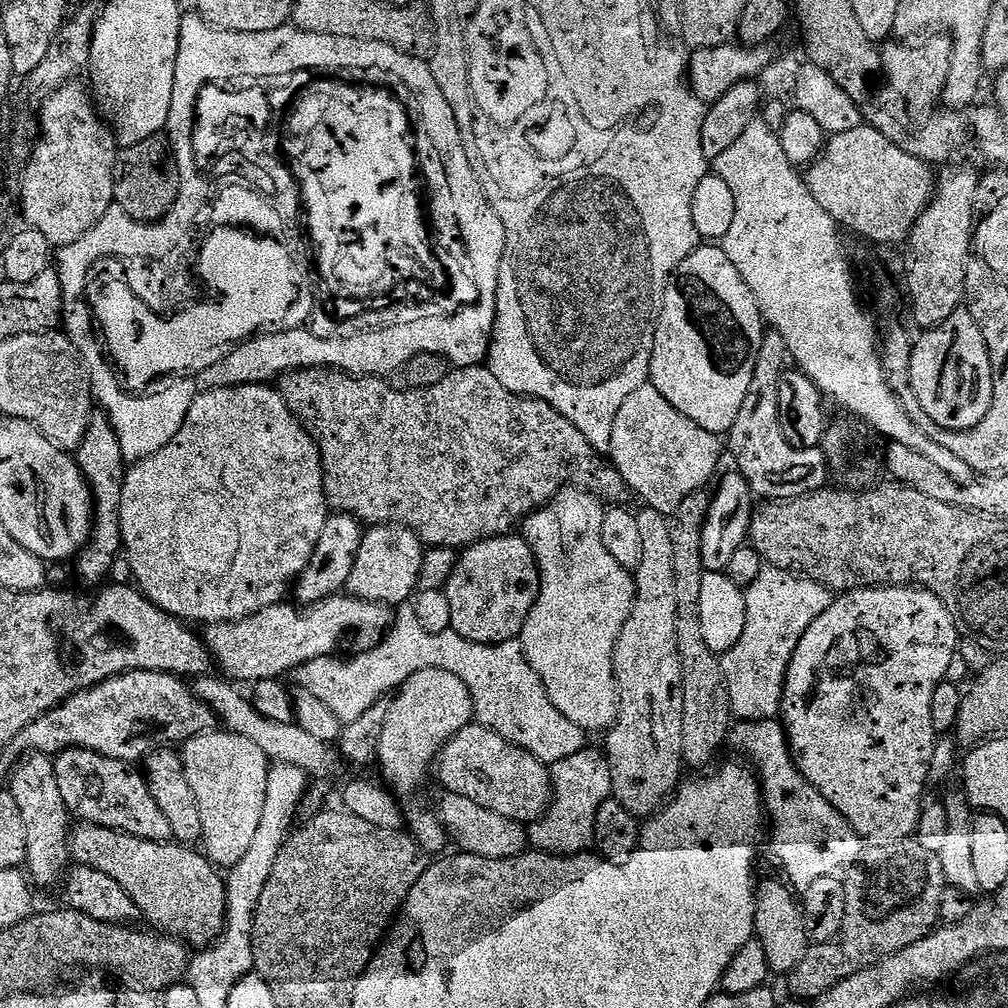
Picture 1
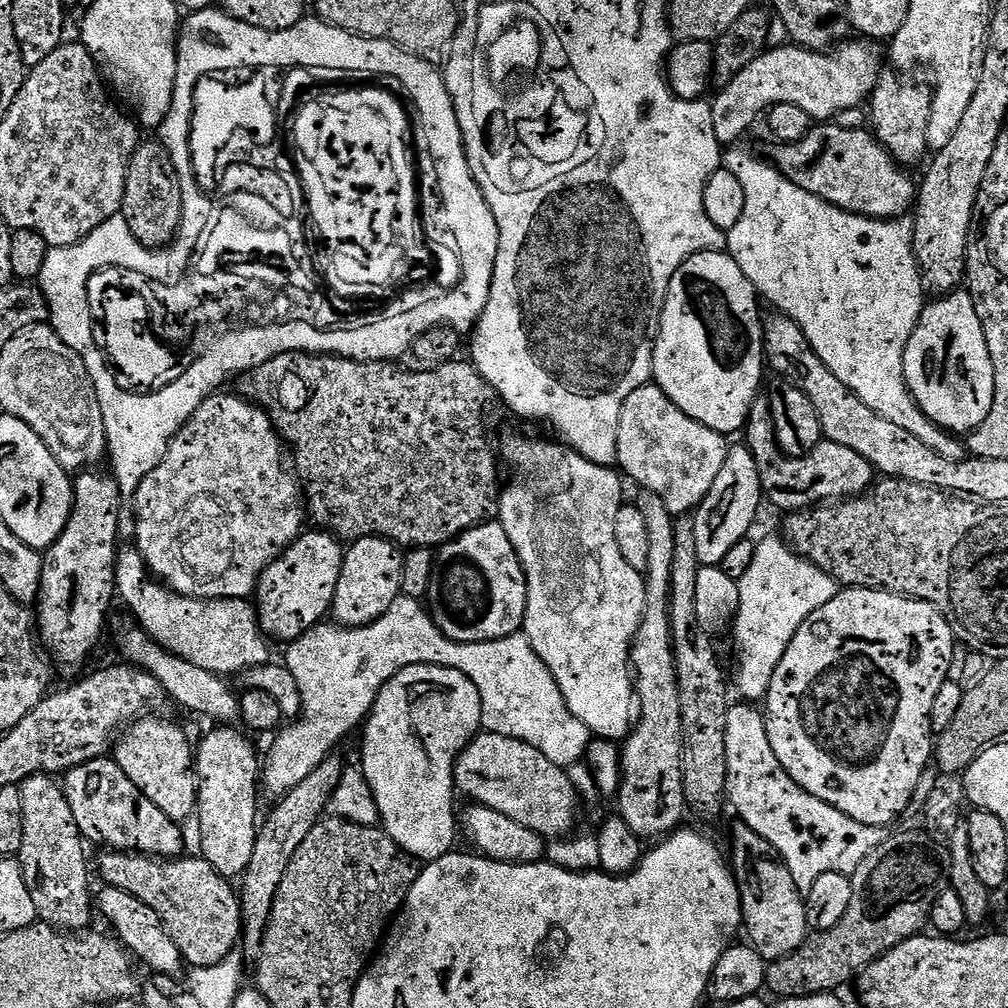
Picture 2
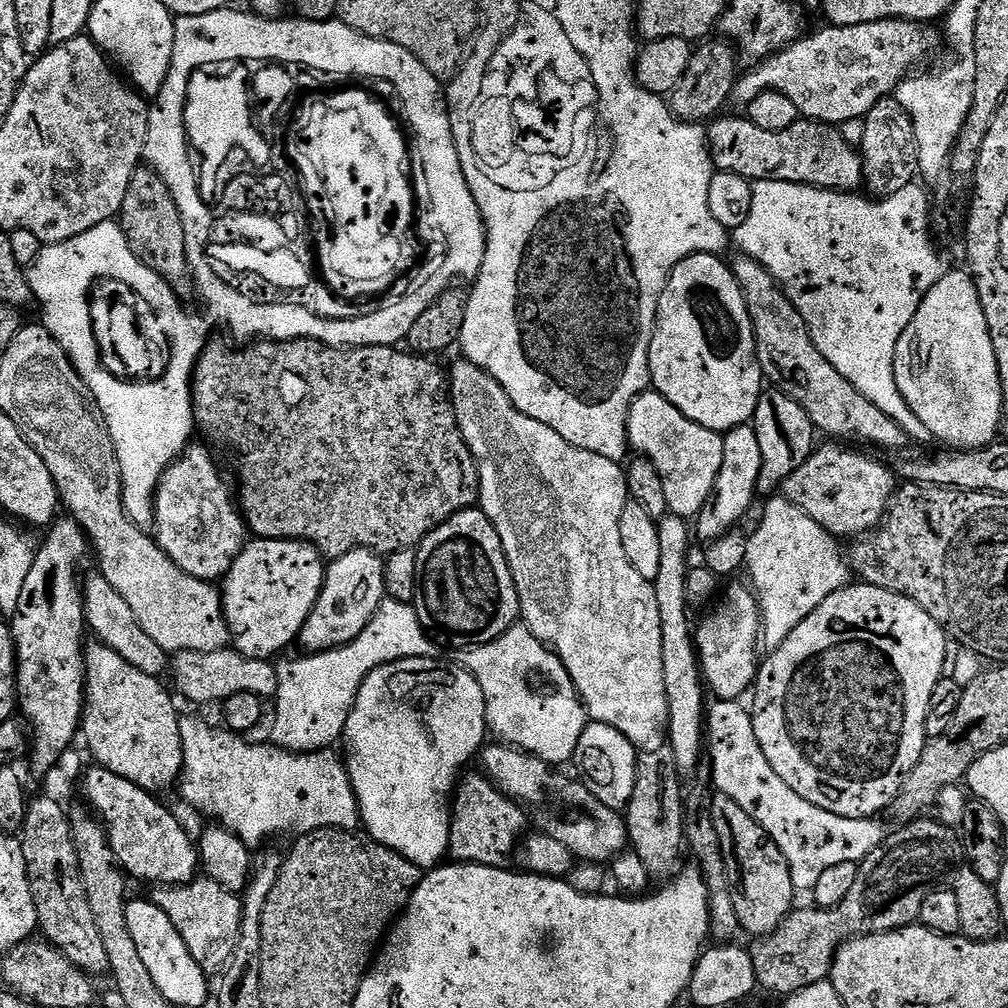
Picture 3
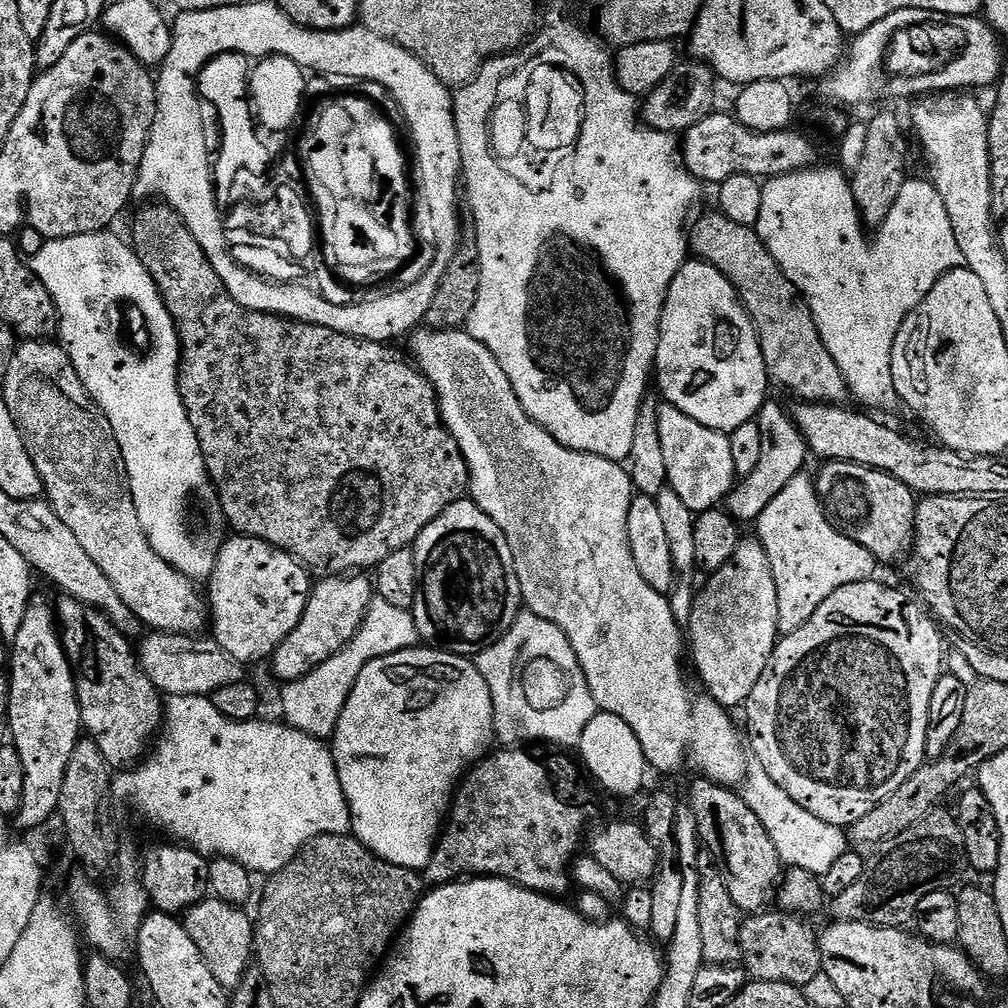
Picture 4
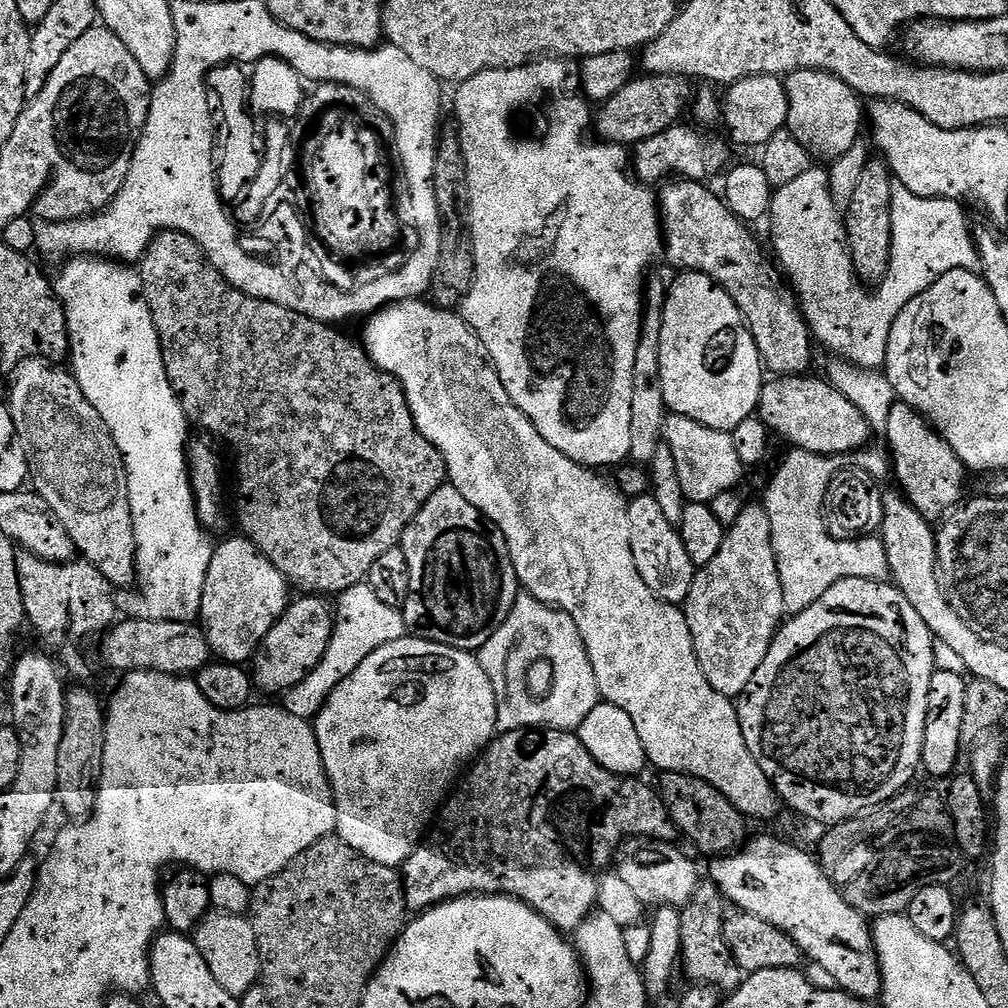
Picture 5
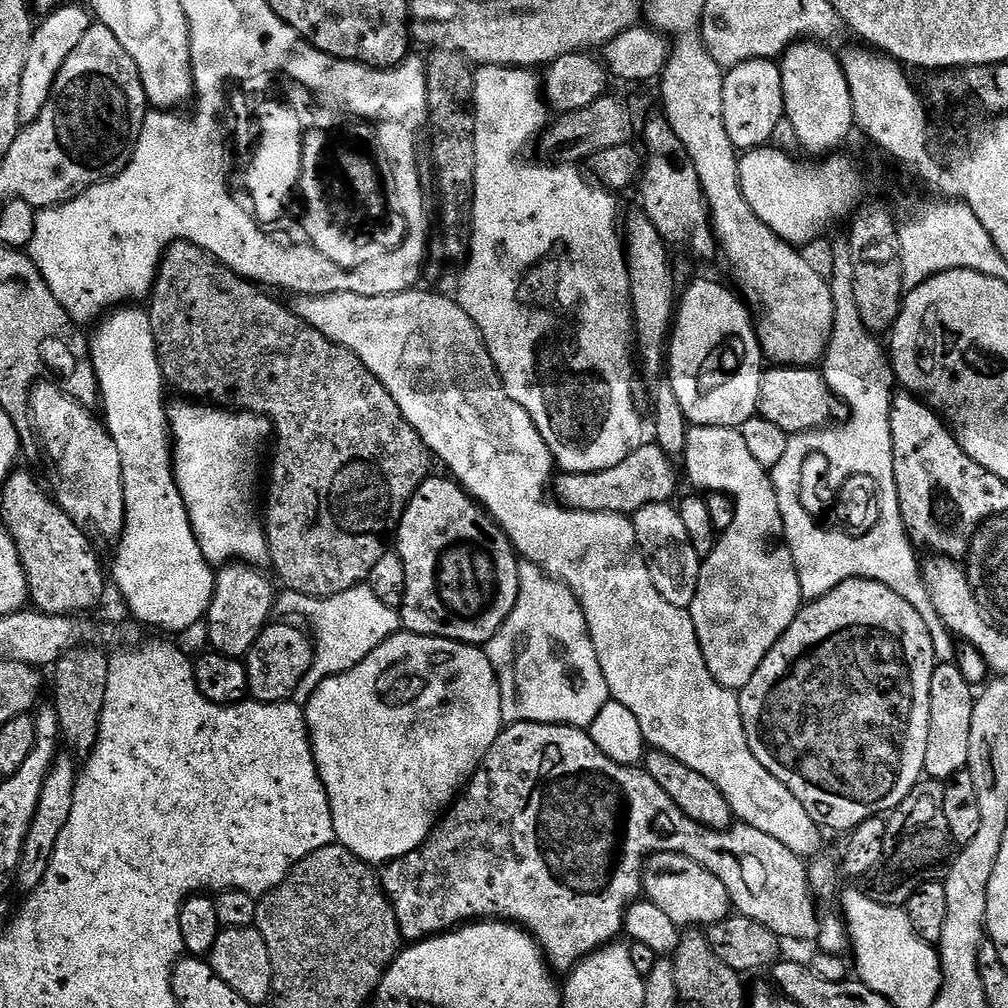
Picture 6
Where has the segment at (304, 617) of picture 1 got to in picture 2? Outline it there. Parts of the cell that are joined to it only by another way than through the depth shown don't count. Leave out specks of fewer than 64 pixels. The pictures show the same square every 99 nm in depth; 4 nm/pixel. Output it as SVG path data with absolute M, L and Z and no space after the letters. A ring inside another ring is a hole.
M135 546L121 551L116 558L116 590L119 599L124 599L126 607L132 611L137 625L148 632L164 647L167 652L186 658L186 662L194 662L194 666L202 666L202 670L210 670L216 676L232 678L232 675L243 674L248 668L257 668L269 663L268 640L260 621L256 619L255 607L247 599L243 600L199 600L183 596L170 588L164 587L155 579L144 565L142 554Z

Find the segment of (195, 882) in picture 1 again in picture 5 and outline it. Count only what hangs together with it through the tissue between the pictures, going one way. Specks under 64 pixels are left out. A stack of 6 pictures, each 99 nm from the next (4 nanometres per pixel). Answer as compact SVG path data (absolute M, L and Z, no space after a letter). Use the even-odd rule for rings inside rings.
M213 910L196 928L194 939L202 958L206 958L206 966L210 966L210 974L214 974L222 990L239 998L261 983L262 958L258 950L258 938L247 915L235 916Z

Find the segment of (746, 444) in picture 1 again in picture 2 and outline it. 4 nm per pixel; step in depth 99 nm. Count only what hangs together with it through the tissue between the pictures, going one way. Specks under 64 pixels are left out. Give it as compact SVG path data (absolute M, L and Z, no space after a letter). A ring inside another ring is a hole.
M767 395L757 396L752 404L747 432L746 443L750 454L754 454L754 462L758 462L758 478L764 491L764 500L776 508L785 508L785 513L823 505L829 498L862 496L873 487L872 464L866 462L862 454L854 454L854 450L849 450L846 446L821 442L808 456L785 456L776 440Z

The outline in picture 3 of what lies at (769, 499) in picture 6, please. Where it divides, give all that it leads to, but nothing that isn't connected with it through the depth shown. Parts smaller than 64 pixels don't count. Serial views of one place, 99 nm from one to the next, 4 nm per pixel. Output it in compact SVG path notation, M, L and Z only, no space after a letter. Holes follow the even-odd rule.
M649 390L642 392L630 406L628 443L633 453L651 462L658 470L669 509L700 510L707 505L704 503L716 490L718 470L722 470L724 437L721 433L698 426L698 422L686 418L686 414L682 414L682 410L673 406L662 393ZM747 583L732 584L711 605L712 613L694 628L696 654L707 691L717 701L741 699L744 691L756 682L758 659L756 651L762 648L760 602Z

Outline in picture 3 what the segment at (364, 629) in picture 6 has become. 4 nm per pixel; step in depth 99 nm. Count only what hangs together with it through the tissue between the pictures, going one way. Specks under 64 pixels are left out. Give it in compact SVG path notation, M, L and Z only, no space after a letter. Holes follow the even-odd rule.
M385 598L366 630L350 643L328 652L300 654L297 660L281 659L276 664L278 690L274 697L276 717L272 720L271 743L295 753L331 749L332 743L343 737L358 690L371 672L390 662L431 656L433 652L434 641L422 626L415 607Z

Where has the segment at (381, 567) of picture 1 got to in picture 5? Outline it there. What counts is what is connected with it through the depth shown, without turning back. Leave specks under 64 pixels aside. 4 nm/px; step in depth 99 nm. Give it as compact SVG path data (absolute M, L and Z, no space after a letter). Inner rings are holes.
M304 594L301 600L293 599L282 618L272 627L270 634L260 643L254 657L254 684L264 692L289 692L298 682L305 680L322 662L322 654L330 646L332 628L334 625L334 608L327 604L325 597L320 594Z

